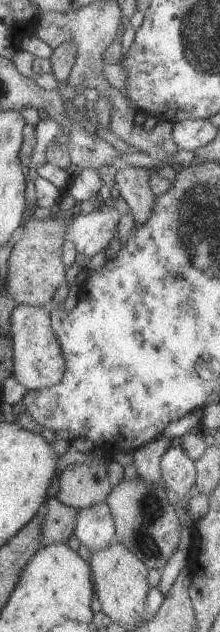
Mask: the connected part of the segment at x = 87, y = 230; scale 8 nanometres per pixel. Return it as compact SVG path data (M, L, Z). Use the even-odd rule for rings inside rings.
M99 206L87 215L77 214L70 219L63 239L70 241L76 253L90 258L107 249L113 241L120 215L115 208Z

